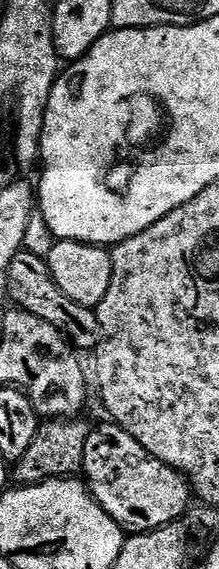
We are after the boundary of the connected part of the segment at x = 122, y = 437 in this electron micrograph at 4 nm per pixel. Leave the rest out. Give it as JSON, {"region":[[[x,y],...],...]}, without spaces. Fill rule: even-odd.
{"region":[[[108,423],[90,428],[87,447],[83,451],[83,481],[94,501],[103,507],[107,516],[121,526],[126,534],[146,533],[164,525],[172,525],[182,520],[181,516],[189,509],[191,490],[189,482],[179,470],[173,469],[167,463],[155,459],[151,451],[144,449],[131,434],[125,432],[120,425]]]}

